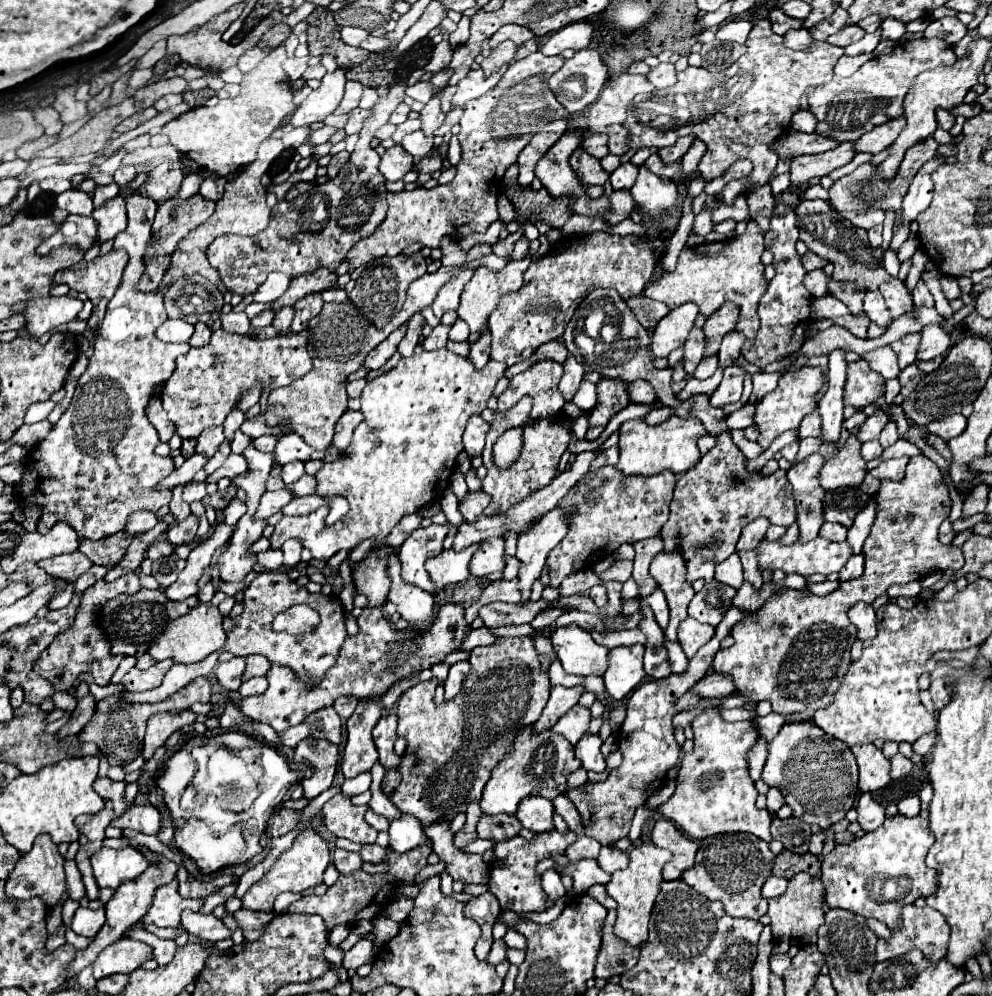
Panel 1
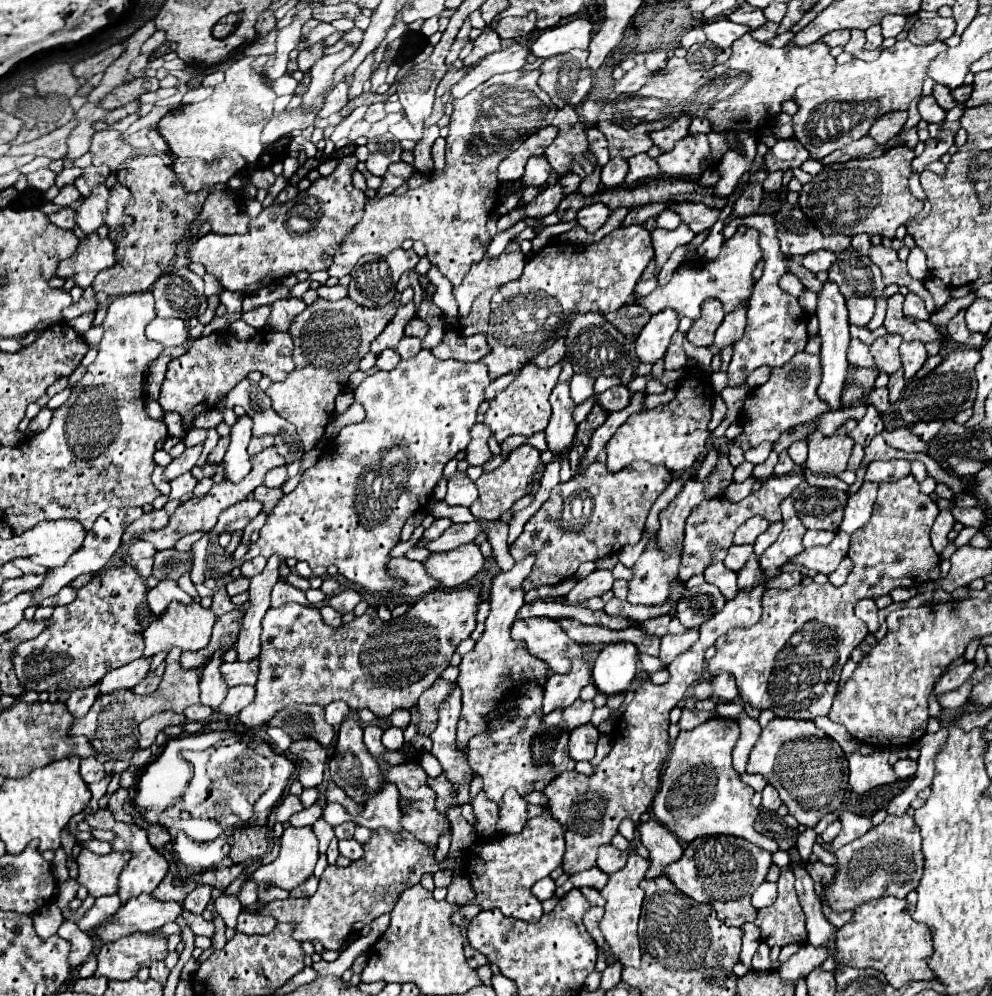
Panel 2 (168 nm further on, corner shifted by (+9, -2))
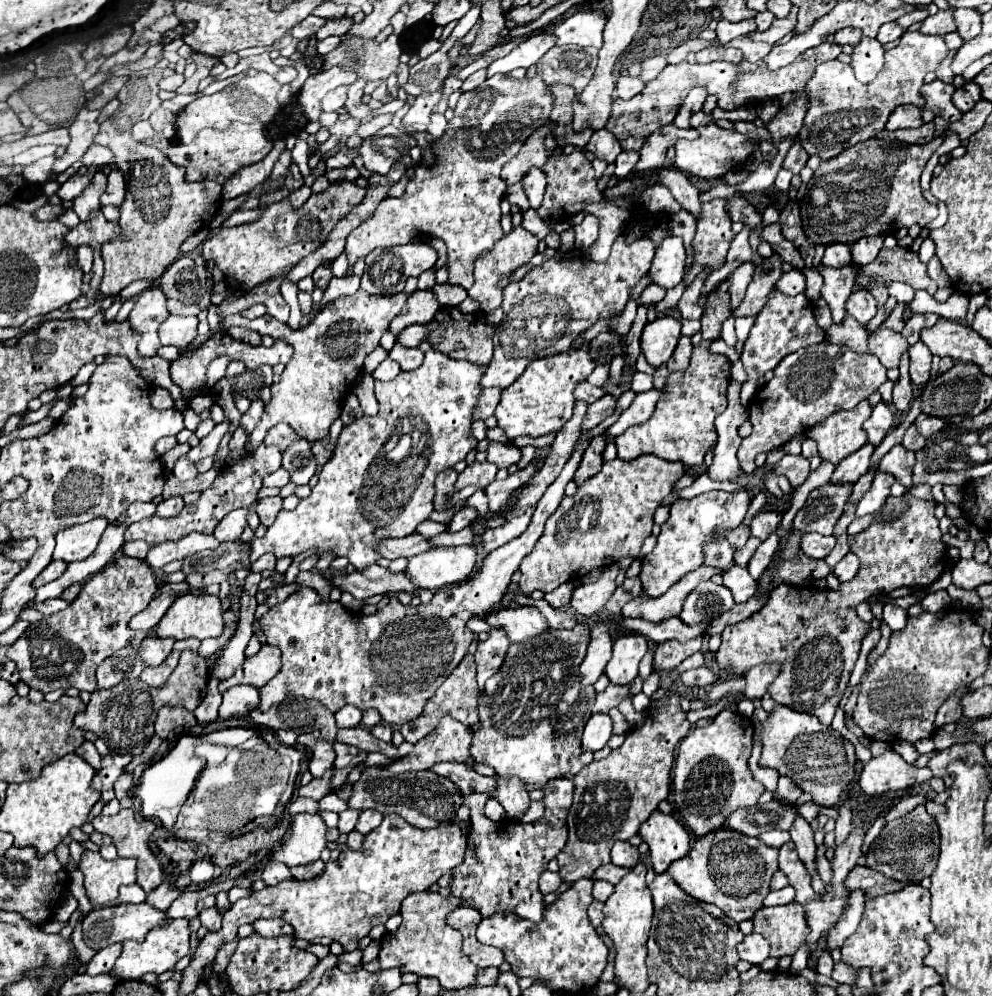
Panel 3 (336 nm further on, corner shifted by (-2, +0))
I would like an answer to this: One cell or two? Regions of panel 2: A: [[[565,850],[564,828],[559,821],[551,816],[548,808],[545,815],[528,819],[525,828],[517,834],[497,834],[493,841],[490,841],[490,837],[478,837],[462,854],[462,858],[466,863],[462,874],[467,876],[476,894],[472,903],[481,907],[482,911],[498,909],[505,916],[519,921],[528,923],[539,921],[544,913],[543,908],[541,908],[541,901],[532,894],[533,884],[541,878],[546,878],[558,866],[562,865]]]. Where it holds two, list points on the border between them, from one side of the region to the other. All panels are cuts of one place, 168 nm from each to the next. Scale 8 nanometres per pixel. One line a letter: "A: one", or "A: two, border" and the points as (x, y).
A: one

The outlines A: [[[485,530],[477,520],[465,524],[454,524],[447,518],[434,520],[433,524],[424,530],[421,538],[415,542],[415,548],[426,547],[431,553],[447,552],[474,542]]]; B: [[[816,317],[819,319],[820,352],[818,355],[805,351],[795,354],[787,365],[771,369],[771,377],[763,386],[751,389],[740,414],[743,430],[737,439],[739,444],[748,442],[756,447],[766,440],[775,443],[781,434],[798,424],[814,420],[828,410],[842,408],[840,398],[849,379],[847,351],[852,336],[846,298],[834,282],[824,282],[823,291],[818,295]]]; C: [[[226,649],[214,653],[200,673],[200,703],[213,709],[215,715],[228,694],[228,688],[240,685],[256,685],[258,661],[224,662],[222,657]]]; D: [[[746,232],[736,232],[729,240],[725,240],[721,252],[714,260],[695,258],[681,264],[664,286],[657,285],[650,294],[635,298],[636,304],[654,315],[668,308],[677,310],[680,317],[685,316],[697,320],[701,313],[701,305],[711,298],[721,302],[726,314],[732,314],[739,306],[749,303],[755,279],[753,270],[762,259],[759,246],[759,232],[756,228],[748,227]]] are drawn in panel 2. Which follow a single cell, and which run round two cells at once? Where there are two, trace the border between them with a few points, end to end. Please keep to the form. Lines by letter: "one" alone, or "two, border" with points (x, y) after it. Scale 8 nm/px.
A: two, border (453, 524), (439, 535), (425, 546)
B: two, border (818, 355), (821, 375), (815, 392), (829, 409)
C: two, border (223, 661), (219, 665), (218, 670), (223, 682), (228, 687)
D: one

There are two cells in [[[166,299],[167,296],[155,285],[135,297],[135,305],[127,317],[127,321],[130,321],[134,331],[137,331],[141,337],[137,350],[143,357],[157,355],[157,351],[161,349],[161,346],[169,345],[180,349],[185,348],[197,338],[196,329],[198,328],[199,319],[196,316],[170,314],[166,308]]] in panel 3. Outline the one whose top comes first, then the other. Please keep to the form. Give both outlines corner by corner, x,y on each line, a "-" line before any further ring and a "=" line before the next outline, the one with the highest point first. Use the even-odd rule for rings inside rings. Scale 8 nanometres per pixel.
157,285
135,297
135,305
127,317
134,331
140,335
137,350
143,357
157,355
161,349
159,326
170,316
166,308
167,296
=
170,314
159,326
161,344
185,348
197,338
198,320
196,316

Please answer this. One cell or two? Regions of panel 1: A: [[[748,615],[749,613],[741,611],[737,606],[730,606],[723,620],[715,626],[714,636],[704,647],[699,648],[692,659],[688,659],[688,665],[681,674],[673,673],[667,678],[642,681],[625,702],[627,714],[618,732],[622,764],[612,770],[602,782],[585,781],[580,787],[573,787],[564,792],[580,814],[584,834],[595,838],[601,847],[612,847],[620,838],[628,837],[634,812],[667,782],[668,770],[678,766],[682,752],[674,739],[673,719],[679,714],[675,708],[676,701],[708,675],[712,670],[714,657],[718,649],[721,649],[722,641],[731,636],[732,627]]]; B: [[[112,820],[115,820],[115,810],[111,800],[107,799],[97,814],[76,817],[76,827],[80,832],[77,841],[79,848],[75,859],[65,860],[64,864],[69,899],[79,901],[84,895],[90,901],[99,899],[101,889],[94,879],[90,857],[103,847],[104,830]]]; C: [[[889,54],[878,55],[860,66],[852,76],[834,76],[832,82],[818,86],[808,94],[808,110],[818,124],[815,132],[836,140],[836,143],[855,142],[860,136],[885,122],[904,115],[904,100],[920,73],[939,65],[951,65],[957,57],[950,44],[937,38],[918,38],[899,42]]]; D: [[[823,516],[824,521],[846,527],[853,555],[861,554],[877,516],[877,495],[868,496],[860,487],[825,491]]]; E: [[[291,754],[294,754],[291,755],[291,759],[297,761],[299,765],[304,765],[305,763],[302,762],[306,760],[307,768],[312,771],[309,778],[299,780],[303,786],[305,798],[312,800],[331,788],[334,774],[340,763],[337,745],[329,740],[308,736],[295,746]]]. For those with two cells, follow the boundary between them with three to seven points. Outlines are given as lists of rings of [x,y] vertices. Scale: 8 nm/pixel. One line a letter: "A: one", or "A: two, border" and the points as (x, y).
A: one
B: two, border (75, 859), (74, 861), (80, 872), (86, 894)
C: one
D: two, border (870, 496), (858, 513), (847, 529)
E: one

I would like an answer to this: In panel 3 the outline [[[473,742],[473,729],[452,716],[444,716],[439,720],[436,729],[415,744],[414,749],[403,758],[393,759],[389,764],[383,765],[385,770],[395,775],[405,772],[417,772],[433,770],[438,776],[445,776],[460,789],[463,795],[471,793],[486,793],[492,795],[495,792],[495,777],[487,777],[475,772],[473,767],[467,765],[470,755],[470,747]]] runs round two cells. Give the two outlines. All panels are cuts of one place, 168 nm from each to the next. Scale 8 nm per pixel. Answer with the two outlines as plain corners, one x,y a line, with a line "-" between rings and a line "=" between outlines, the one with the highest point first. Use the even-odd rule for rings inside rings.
444,716
439,720
436,729
415,744
414,749
403,758
393,759
389,764
383,765
385,770
395,775
405,772
417,772
432,769
438,763
467,763
469,761
470,747
473,742
473,729
452,716
=
438,763
431,770
454,782
463,795
486,793
490,796
495,792
495,777
478,774
467,763

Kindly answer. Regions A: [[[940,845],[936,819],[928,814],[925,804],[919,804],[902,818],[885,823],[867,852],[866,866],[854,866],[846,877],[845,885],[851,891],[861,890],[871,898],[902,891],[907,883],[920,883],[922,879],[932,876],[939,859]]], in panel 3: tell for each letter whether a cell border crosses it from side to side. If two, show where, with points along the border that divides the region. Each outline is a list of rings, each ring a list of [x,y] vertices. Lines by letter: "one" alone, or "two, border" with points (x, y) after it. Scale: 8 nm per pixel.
A: two, border (866, 867), (880, 871), (886, 876), (903, 880), (906, 883)

